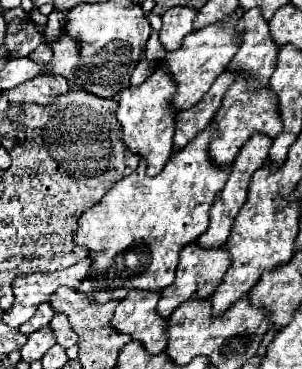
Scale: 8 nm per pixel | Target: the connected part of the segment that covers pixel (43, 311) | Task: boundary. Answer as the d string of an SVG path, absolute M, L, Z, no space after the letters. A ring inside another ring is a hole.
M40 303L40 307L36 309L36 313L32 315L32 319L30 319L30 321L26 321L24 325L20 325L20 333L30 335L30 333L38 331L40 327L48 325L48 323L52 321L52 317L54 317L52 305L50 305L50 303Z

